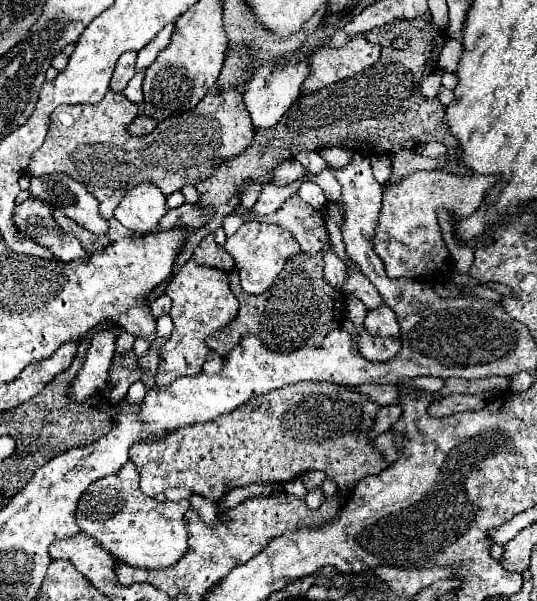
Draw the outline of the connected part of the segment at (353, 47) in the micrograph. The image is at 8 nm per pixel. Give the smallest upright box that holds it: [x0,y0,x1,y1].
[300,33,380,97]

